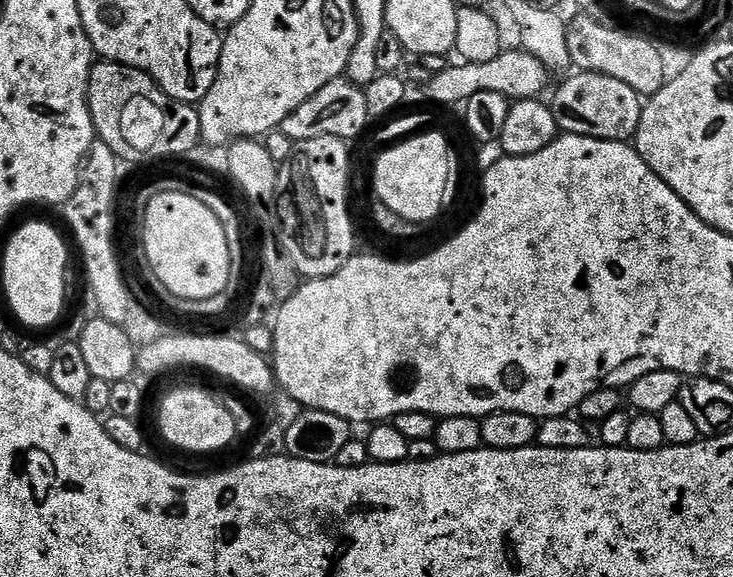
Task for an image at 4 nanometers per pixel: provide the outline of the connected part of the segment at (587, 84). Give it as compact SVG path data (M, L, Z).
M577 71L574 75L550 99L557 129L569 136L631 141L644 113L641 95L625 82L604 73Z

